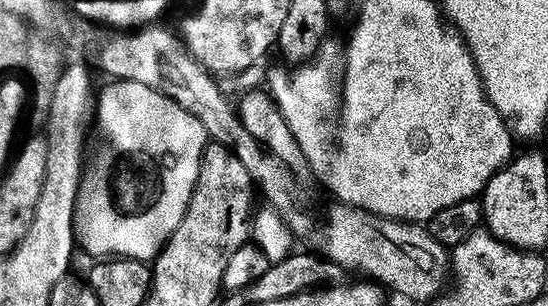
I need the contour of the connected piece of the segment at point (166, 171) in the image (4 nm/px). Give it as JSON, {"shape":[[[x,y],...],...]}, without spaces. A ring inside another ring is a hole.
{"shape":[[[114,80],[106,85],[110,86],[104,87],[103,90],[101,87],[100,93],[96,98],[96,130],[98,126],[98,134],[102,137],[102,143],[99,144],[98,151],[94,154],[94,159],[91,162],[89,159],[82,175],[82,183],[78,189],[78,199],[74,209],[74,236],[77,245],[81,249],[83,246],[88,253],[98,254],[94,256],[117,256],[120,258],[153,260],[157,258],[160,251],[162,251],[162,245],[170,239],[170,234],[180,224],[182,217],[186,215],[186,209],[190,203],[190,197],[194,191],[198,173],[202,167],[202,154],[208,145],[206,129],[200,124],[200,120],[196,120],[196,116],[192,116],[187,110],[180,108],[180,104],[176,104],[171,98],[165,98],[163,94],[148,88],[144,84]]]}

